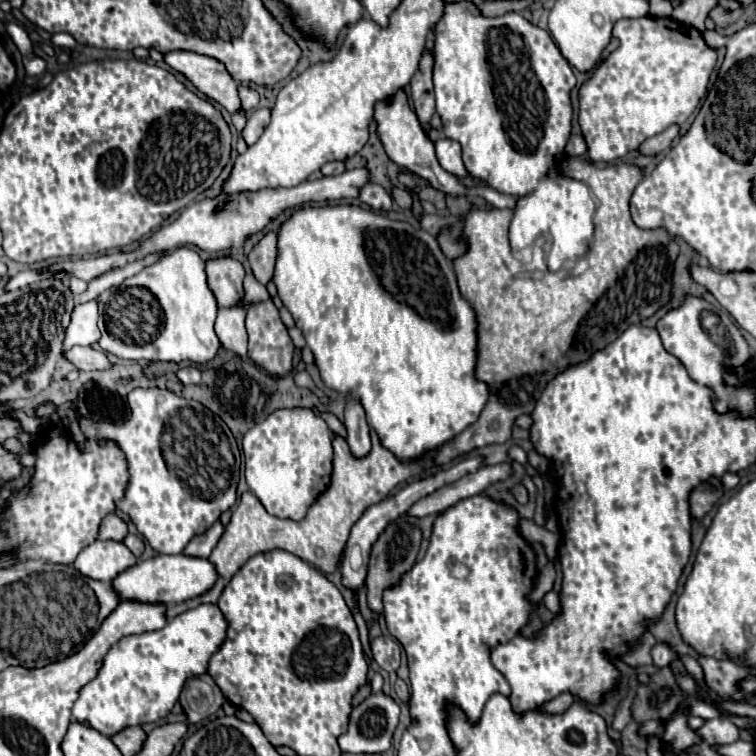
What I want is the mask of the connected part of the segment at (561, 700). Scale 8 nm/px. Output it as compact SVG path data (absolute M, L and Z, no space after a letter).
M562 693L562 695L558 695L558 697L554 697L554 699L546 701L546 703L542 703L542 707L540 707L538 711L540 711L540 713L546 713L546 715L560 715L560 713L564 713L572 703L574 703L574 695Z

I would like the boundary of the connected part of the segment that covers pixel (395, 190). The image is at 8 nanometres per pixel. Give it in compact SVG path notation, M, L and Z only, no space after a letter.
M392 187L392 197L394 201L402 207L402 209L410 209L412 207L412 193L400 187Z

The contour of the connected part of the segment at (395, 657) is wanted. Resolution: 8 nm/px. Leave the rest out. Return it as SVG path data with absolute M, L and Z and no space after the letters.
M376 637L372 641L374 661L388 673L400 667L400 645L392 637Z

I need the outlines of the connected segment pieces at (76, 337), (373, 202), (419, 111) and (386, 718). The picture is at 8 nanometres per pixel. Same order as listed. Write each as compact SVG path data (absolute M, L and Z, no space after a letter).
M98 299L76 303L72 319L66 327L62 353L74 345L96 345L98 343Z
M366 183L362 187L358 199L362 203L370 205L376 211L390 211L392 209L392 197L390 197L390 193L384 187L376 185L376 183Z
M424 51L420 59L420 67L414 73L410 81L410 95L414 111L422 123L422 127L430 129L430 117L434 115L434 87L432 87L432 67L434 67L434 55L430 51Z
M384 691L370 695L358 707L352 709L350 727L338 739L342 751L348 751L348 753L384 753L388 751L392 745L394 729L398 725L398 717L400 717L400 707L390 695L386 695Z

